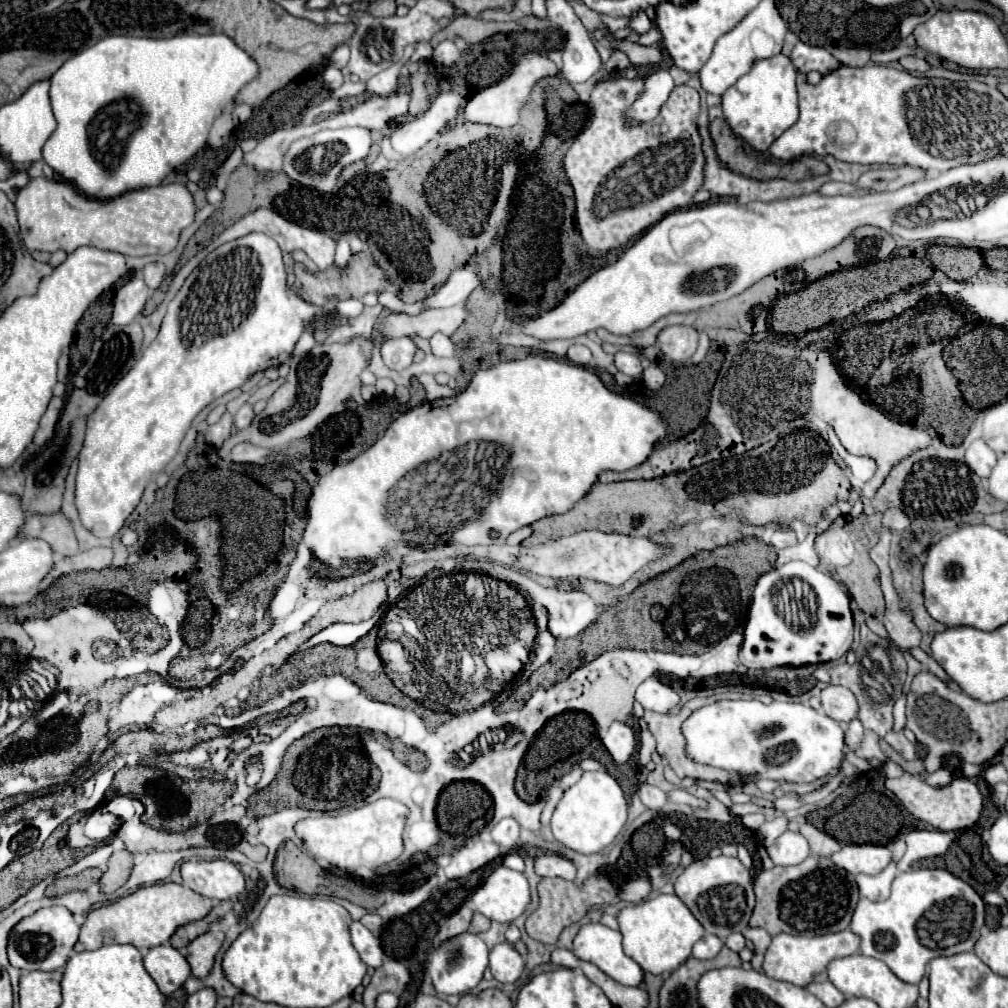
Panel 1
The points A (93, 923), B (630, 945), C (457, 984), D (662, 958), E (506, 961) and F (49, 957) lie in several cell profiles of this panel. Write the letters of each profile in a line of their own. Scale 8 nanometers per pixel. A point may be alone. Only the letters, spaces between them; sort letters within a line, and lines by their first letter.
A
B D
C
E
F

